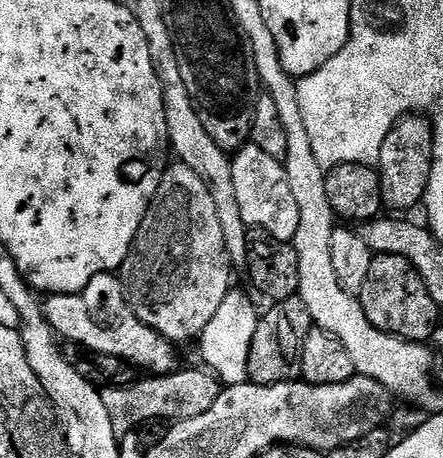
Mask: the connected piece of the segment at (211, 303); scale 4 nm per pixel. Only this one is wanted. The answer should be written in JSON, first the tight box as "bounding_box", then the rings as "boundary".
{"bounding_box":[118,162,234,341],"boundary":[[[179,162],[167,165],[162,174],[162,182],[142,218],[142,226],[138,226],[138,234],[118,269],[120,284],[134,314],[146,326],[150,326],[165,340],[195,341],[206,326],[209,325],[218,306],[226,298],[233,287],[232,271],[234,265],[228,257],[226,238],[222,238],[222,222],[218,222],[218,210],[214,210],[214,198],[210,198],[210,190],[206,190],[206,182],[190,170],[190,166]]]}

